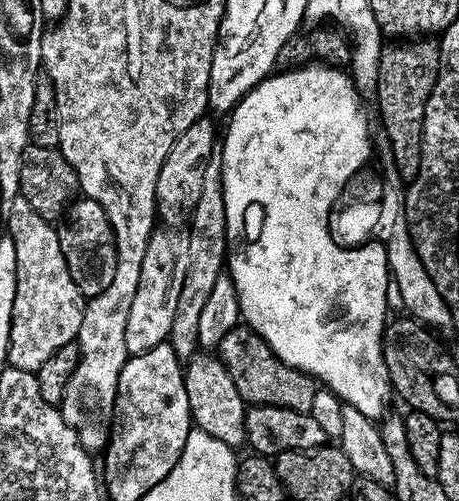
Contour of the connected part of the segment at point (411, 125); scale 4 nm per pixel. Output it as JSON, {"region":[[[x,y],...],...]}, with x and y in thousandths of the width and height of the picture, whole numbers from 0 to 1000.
{"region":[[[882,76],[832,94],[821,158],[821,224],[830,230],[828,261],[852,283],[852,307],[876,361],[904,355],[917,321],[922,283],[922,236],[930,220],[930,196],[956,156],[961,92],[943,76]]]}

